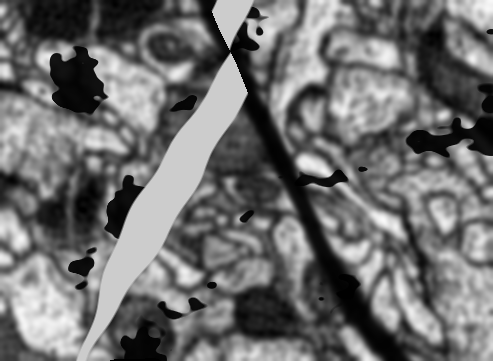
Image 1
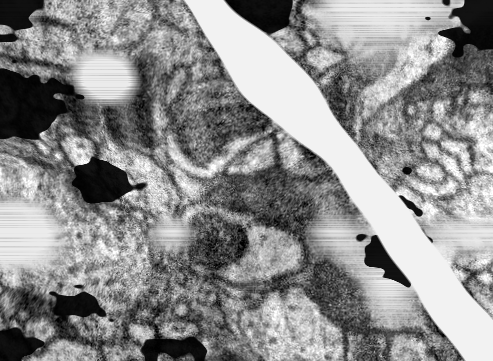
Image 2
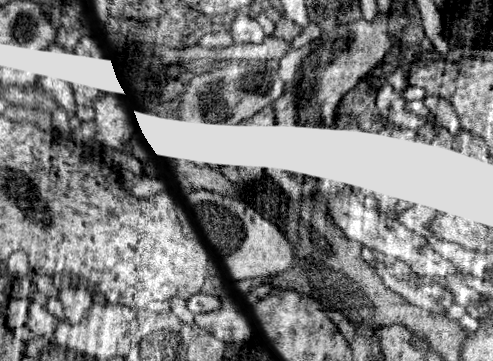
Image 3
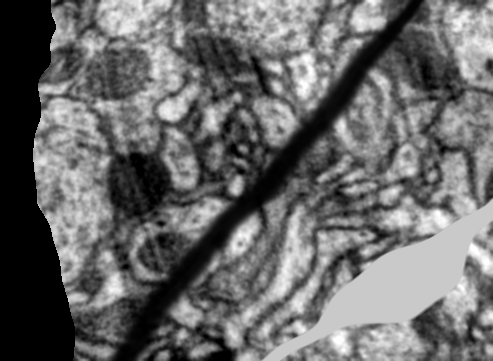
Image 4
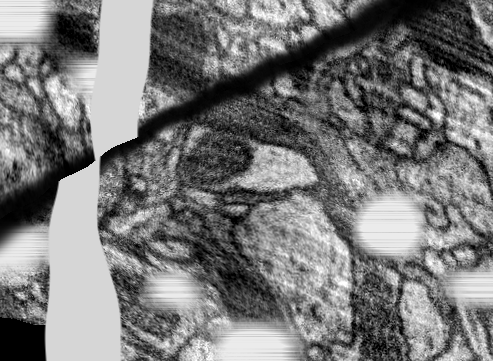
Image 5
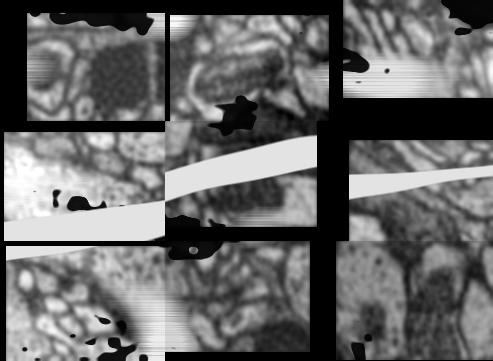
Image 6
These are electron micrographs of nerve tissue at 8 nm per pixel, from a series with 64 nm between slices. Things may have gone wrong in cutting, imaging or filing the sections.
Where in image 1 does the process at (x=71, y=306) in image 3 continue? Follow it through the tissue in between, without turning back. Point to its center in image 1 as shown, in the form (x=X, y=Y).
(x=10, y=229)

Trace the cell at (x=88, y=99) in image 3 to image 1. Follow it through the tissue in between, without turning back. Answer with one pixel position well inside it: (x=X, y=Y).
(x=18, y=33)

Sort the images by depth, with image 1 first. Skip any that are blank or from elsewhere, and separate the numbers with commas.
1, 4, 6, 5, 2, 3

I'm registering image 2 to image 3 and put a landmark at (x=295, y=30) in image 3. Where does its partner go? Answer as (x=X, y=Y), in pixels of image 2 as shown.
(x=336, y=44)

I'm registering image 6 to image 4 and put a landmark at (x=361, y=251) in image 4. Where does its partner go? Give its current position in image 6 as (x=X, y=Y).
(x=369, y=19)

